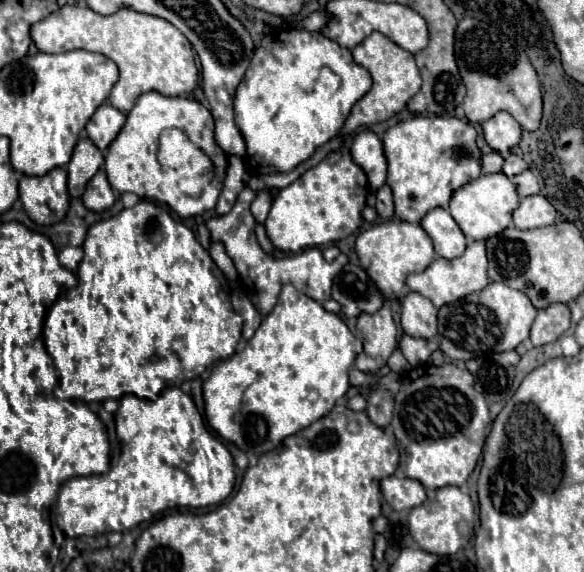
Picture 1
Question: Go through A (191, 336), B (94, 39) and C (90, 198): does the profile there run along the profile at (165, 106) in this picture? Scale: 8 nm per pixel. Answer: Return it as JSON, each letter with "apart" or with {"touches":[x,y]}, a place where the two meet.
{"A":{"touches":[155,202]},"B":{"touches":[158,93]},"C":{"touches":[108,181]}}

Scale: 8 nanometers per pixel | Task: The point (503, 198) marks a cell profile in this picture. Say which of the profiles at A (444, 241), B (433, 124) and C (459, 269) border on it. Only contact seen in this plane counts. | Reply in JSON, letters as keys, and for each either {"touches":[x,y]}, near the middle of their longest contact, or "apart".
{"A":{"touches":[458,224]},"B":{"touches":[460,187]},"C":{"touches":[477,239]}}

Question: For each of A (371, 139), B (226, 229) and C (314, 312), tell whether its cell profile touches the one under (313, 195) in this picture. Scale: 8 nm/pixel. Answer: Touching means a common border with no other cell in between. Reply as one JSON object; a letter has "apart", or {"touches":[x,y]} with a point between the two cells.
{"A":{"touches":[360,169]},"B":{"touches":[301,249]},"C":"apart"}

